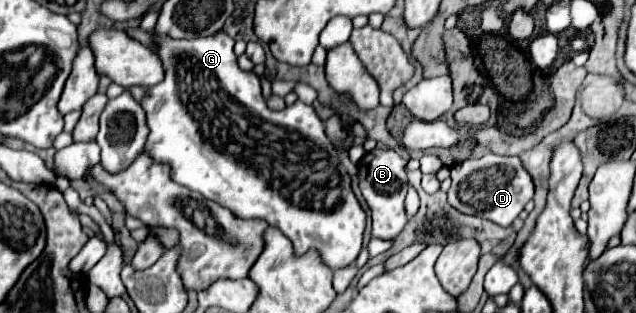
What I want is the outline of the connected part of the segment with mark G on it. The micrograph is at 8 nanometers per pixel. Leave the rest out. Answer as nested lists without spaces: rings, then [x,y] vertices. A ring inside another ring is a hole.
[[[218,31],[216,35],[210,35],[206,39],[172,39],[172,37],[160,37],[154,33],[154,51],[160,57],[166,77],[164,81],[160,81],[160,85],[152,85],[146,89],[146,95],[142,97],[140,105],[146,111],[146,121],[148,121],[148,141],[144,145],[144,151],[156,161],[156,163],[166,163],[170,165],[170,177],[172,181],[176,181],[178,185],[184,185],[192,191],[202,193],[206,199],[220,203],[222,207],[228,207],[236,217],[240,219],[264,219],[268,225],[280,229],[294,245],[294,253],[302,255],[310,249],[320,251],[324,263],[330,269],[340,269],[346,267],[350,263],[354,263],[354,259],[358,257],[360,249],[362,249],[362,233],[366,229],[366,213],[360,207],[352,187],[350,187],[350,175],[346,173],[346,169],[340,163],[338,151],[334,149],[332,141],[324,135],[324,123],[322,119],[316,115],[312,105],[306,105],[302,101],[296,101],[294,105],[282,109],[282,111],[272,111],[266,105],[266,99],[262,95],[260,89],[260,79],[254,71],[242,71],[238,67],[236,55],[234,55],[234,39],[230,35],[226,35],[224,31]]]

